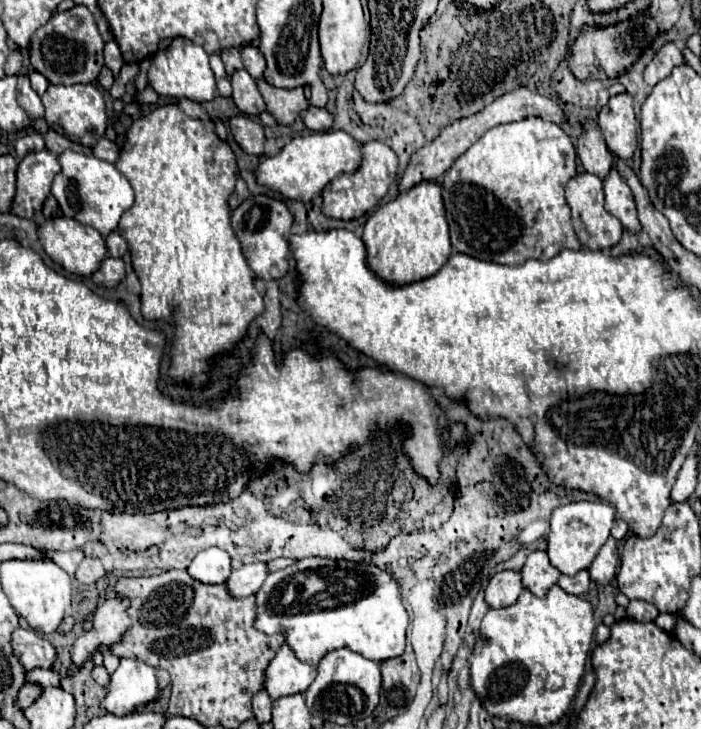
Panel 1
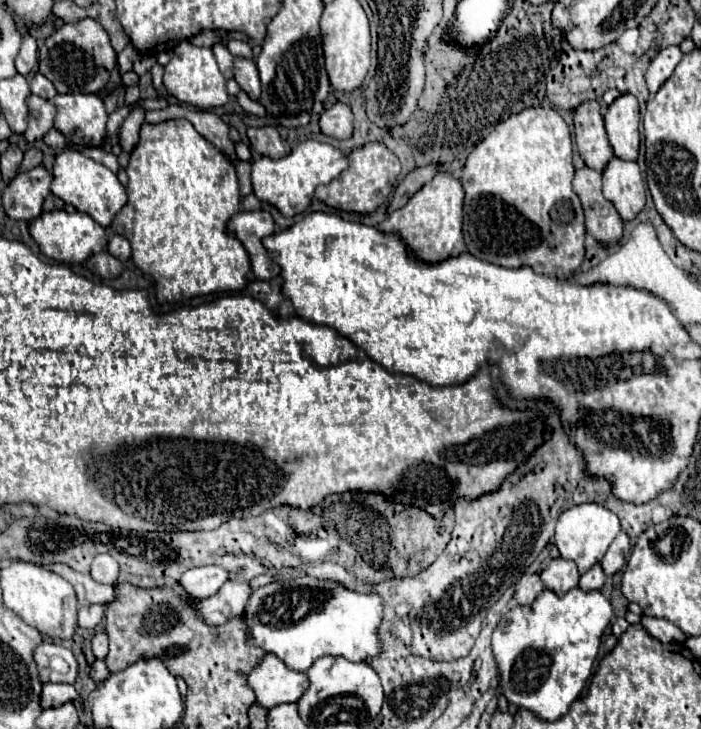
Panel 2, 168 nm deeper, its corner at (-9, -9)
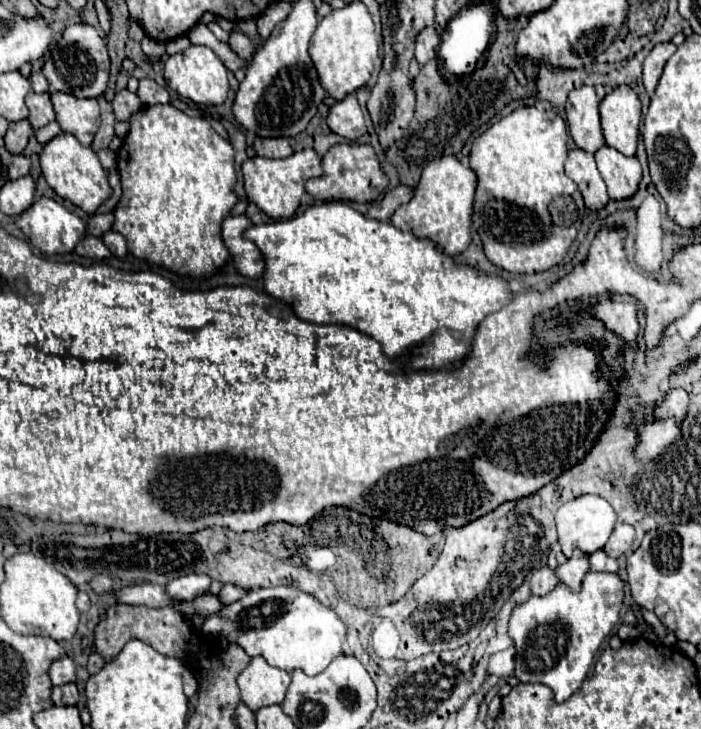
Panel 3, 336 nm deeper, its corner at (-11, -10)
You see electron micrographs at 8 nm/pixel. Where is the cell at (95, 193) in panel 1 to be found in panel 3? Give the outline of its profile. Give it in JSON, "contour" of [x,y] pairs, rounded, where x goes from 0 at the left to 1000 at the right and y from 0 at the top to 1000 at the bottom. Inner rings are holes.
{"contour":[[[87,181],[76,192],[70,192],[56,214],[58,236],[67,252],[78,261],[81,269],[104,277],[121,294],[138,291],[138,285],[158,269],[158,255],[153,247],[153,236],[144,228],[138,211],[127,200],[116,200],[101,184]]]}

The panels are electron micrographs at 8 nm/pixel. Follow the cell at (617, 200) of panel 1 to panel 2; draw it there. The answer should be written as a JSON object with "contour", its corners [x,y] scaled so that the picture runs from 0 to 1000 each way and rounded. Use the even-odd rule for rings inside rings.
{"contour":[[[874,215],[860,235],[860,265],[889,303],[903,303],[920,284],[920,248],[912,226]]]}

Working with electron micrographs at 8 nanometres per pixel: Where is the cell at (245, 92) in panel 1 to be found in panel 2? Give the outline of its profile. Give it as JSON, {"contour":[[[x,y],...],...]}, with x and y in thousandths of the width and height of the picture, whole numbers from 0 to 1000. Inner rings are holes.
{"contour":[[[335,81],[332,100],[335,100],[335,111],[341,114],[341,119],[344,119],[361,139],[369,139],[369,133],[372,133],[372,114],[369,114],[369,100],[367,100],[364,84]]]}

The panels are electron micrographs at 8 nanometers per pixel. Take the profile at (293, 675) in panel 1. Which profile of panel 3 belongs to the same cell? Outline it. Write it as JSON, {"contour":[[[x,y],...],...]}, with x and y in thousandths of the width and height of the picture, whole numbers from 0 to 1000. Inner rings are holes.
{"contour":[[[361,903],[355,914],[338,927],[344,960],[364,977],[375,968],[401,966],[415,938],[415,925],[384,914],[375,903]]]}

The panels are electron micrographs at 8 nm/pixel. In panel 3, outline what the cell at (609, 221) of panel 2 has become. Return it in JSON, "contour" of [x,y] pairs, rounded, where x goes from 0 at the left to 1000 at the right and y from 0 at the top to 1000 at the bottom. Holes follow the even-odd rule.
{"contour":[[[817,203],[812,206],[812,217],[806,225],[806,239],[826,255],[837,285],[854,288],[866,280],[866,258],[860,255],[860,244],[854,244],[854,233],[849,233],[846,211]]]}

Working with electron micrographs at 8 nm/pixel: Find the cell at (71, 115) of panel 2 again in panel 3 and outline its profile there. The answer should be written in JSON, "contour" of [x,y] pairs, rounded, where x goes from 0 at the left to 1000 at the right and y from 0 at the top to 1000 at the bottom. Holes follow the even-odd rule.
{"contour":[[[73,129],[81,167],[90,181],[104,184],[118,200],[127,200],[141,178],[141,143],[136,134],[107,134],[104,129]]]}

